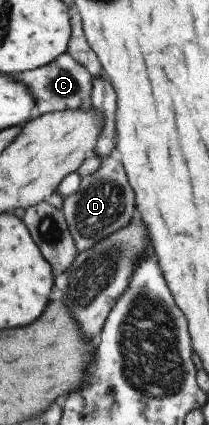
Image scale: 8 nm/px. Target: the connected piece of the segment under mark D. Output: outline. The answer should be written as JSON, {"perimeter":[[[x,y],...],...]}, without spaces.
{"perimeter":[[[115,149],[110,151],[108,157],[102,159],[100,167],[92,175],[81,178],[78,190],[63,198],[61,207],[77,253],[124,229],[132,219],[134,209],[134,193]]]}

